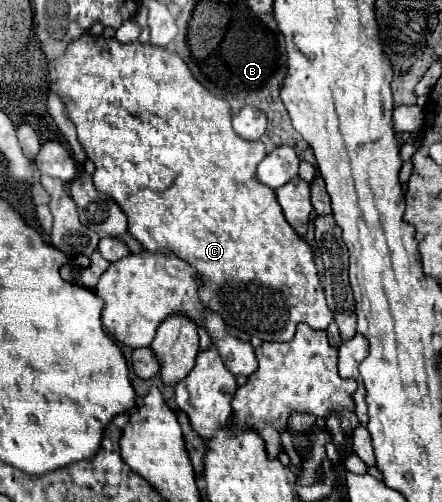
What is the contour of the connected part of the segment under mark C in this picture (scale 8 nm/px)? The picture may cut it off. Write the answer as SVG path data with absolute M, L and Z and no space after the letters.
M84 34L78 40L72 40L68 44L68 52L64 52L62 56L54 58L48 62L46 68L46 88L50 92L56 92L60 96L60 100L66 106L66 114L70 118L70 122L76 126L76 134L78 134L78 142L82 144L88 160L94 162L96 172L94 172L94 186L108 194L120 208L122 212L128 216L128 232L148 250L148 252L174 252L174 256L178 256L180 260L188 262L200 276L200 288L198 288L198 296L202 300L202 304L220 314L222 320L228 326L240 328L242 332L246 332L248 336L256 336L260 340L268 340L268 342L290 342L294 338L296 332L296 324L306 322L312 330L326 330L326 326L332 322L332 312L326 306L324 300L324 288L320 284L318 278L318 270L314 264L314 254L312 248L290 228L290 224L286 222L280 204L276 202L276 194L270 192L270 188L262 188L262 184L258 184L256 178L256 166L264 160L266 150L264 144L258 142L248 142L242 140L234 128L232 128L232 112L228 102L222 102L222 98L214 96L210 90L206 90L190 72L190 68L186 66L186 62L176 54L170 52L166 48L158 48L152 44L114 44L116 48L112 48L106 42L98 42L96 38L90 38L88 34Z

